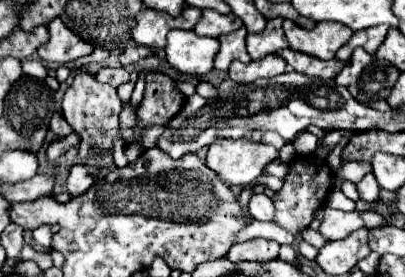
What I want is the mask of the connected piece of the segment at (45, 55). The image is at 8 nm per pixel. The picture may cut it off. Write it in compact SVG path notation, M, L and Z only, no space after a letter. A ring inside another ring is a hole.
M53 19L49 25L49 41L37 49L37 55L45 63L69 63L79 57L85 57L93 51L93 45L79 39L73 31L69 31L61 19Z

